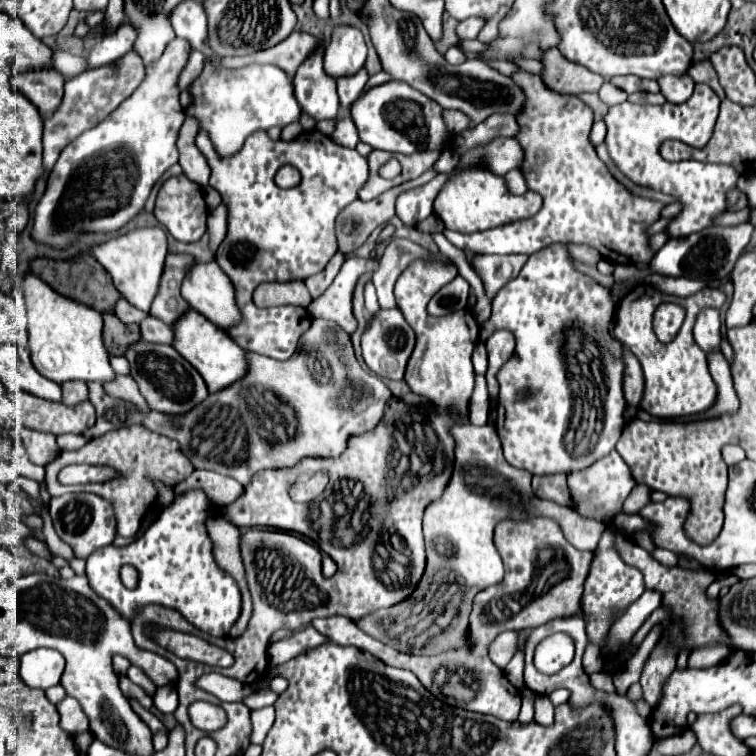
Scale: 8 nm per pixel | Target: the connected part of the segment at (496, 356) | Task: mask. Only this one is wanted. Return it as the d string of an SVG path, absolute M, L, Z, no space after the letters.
M499 329L485 341L485 345L487 345L487 355L489 355L489 369L485 377L487 377L491 399L497 399L497 393L499 393L497 373L511 359L515 351L515 337L507 329Z

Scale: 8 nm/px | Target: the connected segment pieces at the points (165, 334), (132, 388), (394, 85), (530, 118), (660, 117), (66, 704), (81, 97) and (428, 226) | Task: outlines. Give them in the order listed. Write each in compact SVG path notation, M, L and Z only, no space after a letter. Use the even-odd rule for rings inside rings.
M147 317L147 321L141 321L141 335L149 343L163 343L173 345L173 331L163 325L163 321L155 317Z
M119 375L119 381L111 381L111 385L103 385L103 387L105 387L105 391L107 391L111 397L119 397L119 399L125 399L125 401L137 405L141 413L151 411L149 405L147 405L147 401L145 401L145 397L143 397L141 391L139 391L139 385L137 385L131 377Z
M389 81L363 93L351 107L351 119L359 129L361 141L373 149L411 149L411 153L441 151L451 141L451 133L443 121L443 107L401 81Z
M519 71L513 75L527 93L527 117L517 117L523 133L519 141L527 149L523 175L531 191L541 193L543 209L529 219L513 221L477 233L445 229L443 235L461 251L479 255L533 255L551 243L581 243L595 247L611 263L647 263L655 255L649 249L645 229L659 219L661 203L631 195L599 161L589 143L593 111L575 95L555 93L539 75Z
M697 83L691 99L687 99L681 105L673 105L673 103L633 105L625 101L621 105L609 107L603 119L607 125L605 145L609 151L609 157L619 167L619 171L627 175L633 183L671 195L683 205L683 211L675 215L665 229L665 233L671 239L687 237L691 233L697 233L715 225L715 217L727 211L727 191L737 187L739 173L733 165L701 163L701 161L669 163L659 153L661 143L667 139L677 139L687 145L695 145L695 117L699 119L699 125L703 125L701 117L705 119L709 117L709 101L711 101L709 97L711 97L711 89L707 85Z
M65 697L61 703L57 703L57 711L61 715L61 727L67 733L77 735L77 733L89 729L89 719L83 713L79 701L75 701L73 697Z
M129 51L125 57L121 57L117 61L115 67L105 65L99 69L89 69L81 75L75 75L71 79L67 79L65 83L65 97L63 97L63 109L59 109L59 113L53 113L49 117L45 117L45 131L43 131L43 163L45 169L51 171L63 145L67 145L67 141L75 139L79 133L95 127L97 123L101 123L111 111L117 109L117 105L121 101L125 101L145 79L145 67L139 61L139 55L135 51ZM99 91L105 93L107 103L103 107L95 107L91 101L91 95Z
M431 215L427 221L421 221L421 223L417 225L417 229L421 229L421 231L427 231L427 233L433 233L433 231L443 231L445 227L443 227L443 221L441 221L439 217Z

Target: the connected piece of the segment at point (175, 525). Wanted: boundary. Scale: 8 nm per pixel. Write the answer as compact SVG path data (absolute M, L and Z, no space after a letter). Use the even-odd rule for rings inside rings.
M189 489L185 493L175 495L173 503L167 505L157 521L143 533L141 539L125 545L125 547L103 547L97 549L87 559L87 579L91 589L103 597L111 607L115 607L129 623L137 615L139 609L147 605L163 605L169 609L177 609L191 625L195 625L199 631L209 633L213 637L227 637L229 629L237 623L241 615L241 591L237 581L215 563L213 557L213 541L207 533L207 519L221 515L221 509L209 501L205 491L201 489ZM121 565L133 565L139 573L139 583L135 589L127 589L119 579L119 567Z

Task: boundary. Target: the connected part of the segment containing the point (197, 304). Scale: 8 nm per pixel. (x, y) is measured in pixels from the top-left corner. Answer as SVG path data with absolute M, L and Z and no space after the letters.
M215 261L197 263L195 269L191 269L191 273L183 279L181 295L191 305L191 309L199 311L203 317L207 317L209 321L213 321L217 327L221 327L225 331L231 329L233 325L237 325L239 321L243 321L243 315L239 311L237 299L235 299L235 287L229 281L229 277L219 269L219 265Z

